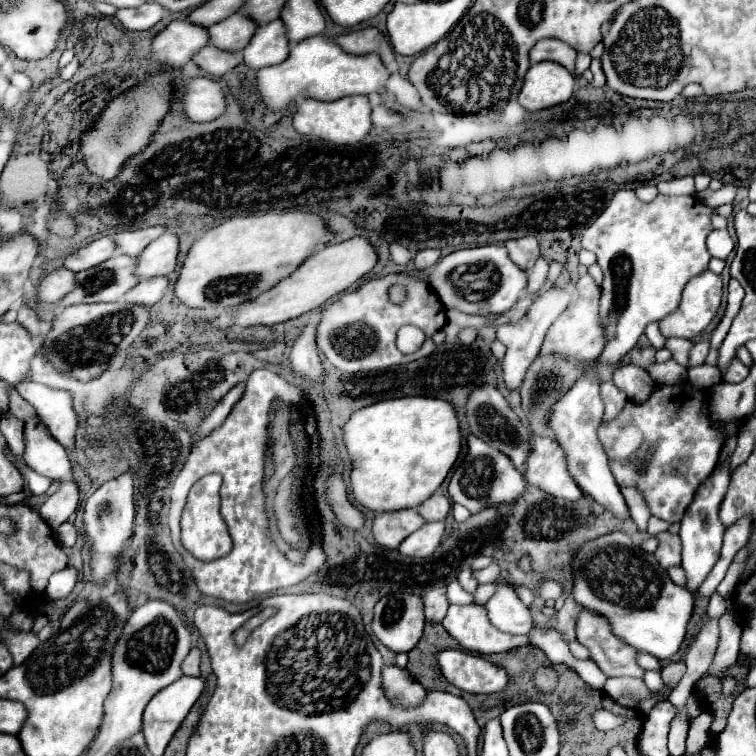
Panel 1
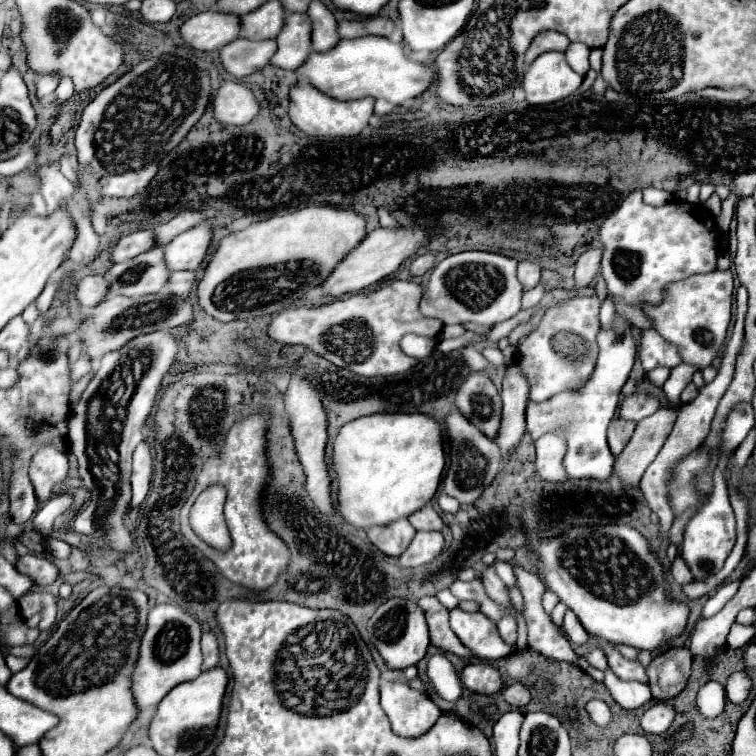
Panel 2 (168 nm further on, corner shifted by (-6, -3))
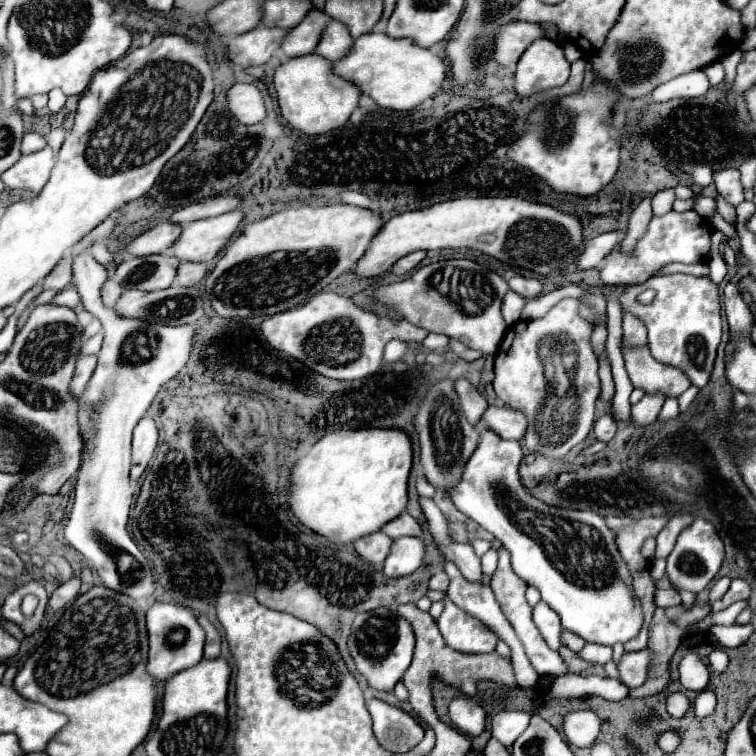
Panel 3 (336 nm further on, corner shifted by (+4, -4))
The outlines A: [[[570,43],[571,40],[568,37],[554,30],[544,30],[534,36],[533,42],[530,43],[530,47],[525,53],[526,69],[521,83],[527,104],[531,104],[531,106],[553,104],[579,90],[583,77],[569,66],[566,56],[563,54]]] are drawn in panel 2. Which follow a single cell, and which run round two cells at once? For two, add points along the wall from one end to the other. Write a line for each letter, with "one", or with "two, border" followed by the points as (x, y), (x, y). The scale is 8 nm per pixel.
A: two, border (562, 53), (556, 49), (548, 49), (526, 66)

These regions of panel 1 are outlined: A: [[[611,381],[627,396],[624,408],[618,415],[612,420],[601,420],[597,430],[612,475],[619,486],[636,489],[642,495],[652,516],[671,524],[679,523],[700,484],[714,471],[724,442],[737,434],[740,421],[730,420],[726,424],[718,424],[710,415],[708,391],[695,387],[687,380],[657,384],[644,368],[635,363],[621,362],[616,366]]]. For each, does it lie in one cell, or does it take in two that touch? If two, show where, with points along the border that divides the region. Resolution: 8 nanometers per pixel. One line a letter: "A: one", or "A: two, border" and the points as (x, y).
A: two, border (657, 384), (642, 401), (627, 400)

